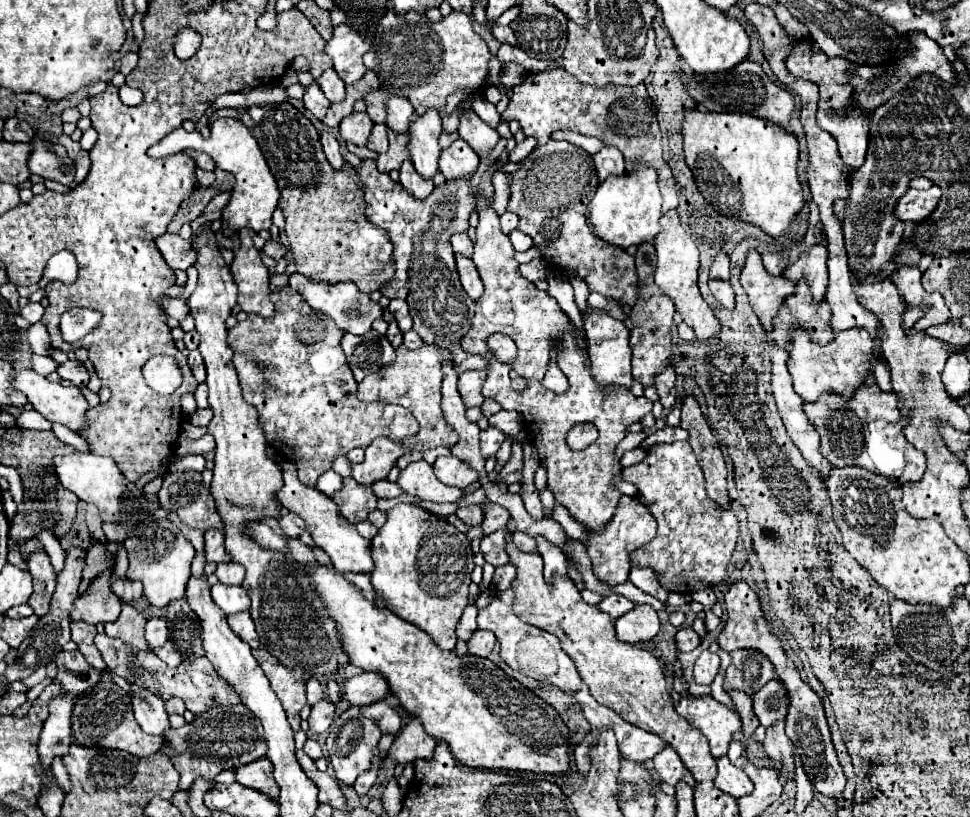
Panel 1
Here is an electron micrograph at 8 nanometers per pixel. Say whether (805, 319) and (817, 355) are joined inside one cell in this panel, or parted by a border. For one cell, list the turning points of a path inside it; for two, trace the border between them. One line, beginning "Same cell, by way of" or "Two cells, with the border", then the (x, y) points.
Two cells, with the border (784, 305), (789, 308), (789, 313), (791, 313), (797, 329), (809, 333), (809, 337), (816, 344), (825, 346), (834, 340), (835, 335)

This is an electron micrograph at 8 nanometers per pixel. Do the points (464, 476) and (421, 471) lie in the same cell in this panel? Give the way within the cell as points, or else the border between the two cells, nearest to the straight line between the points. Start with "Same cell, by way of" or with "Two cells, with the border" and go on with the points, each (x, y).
Two cells, with the border (433, 465), (434, 474), (436, 475), (436, 478), (438, 478), (438, 480), (442, 482), (442, 484), (447, 484), (448, 486), (453, 486), (463, 491)

